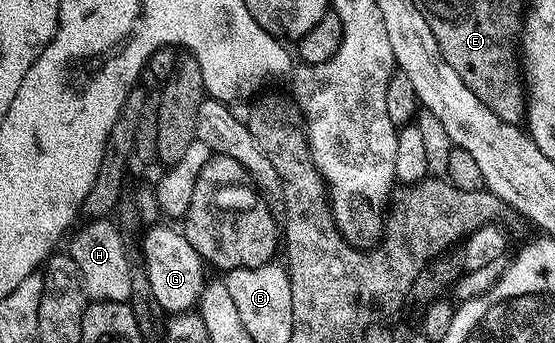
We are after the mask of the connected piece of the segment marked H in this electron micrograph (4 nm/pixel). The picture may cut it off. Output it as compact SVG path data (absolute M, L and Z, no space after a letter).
M91 219L86 223L88 225L80 224L70 234L72 237L69 246L73 263L77 263L84 298L91 301L130 302L133 297L133 272L131 273L131 261L127 258L127 245L123 242L118 227L111 219Z

